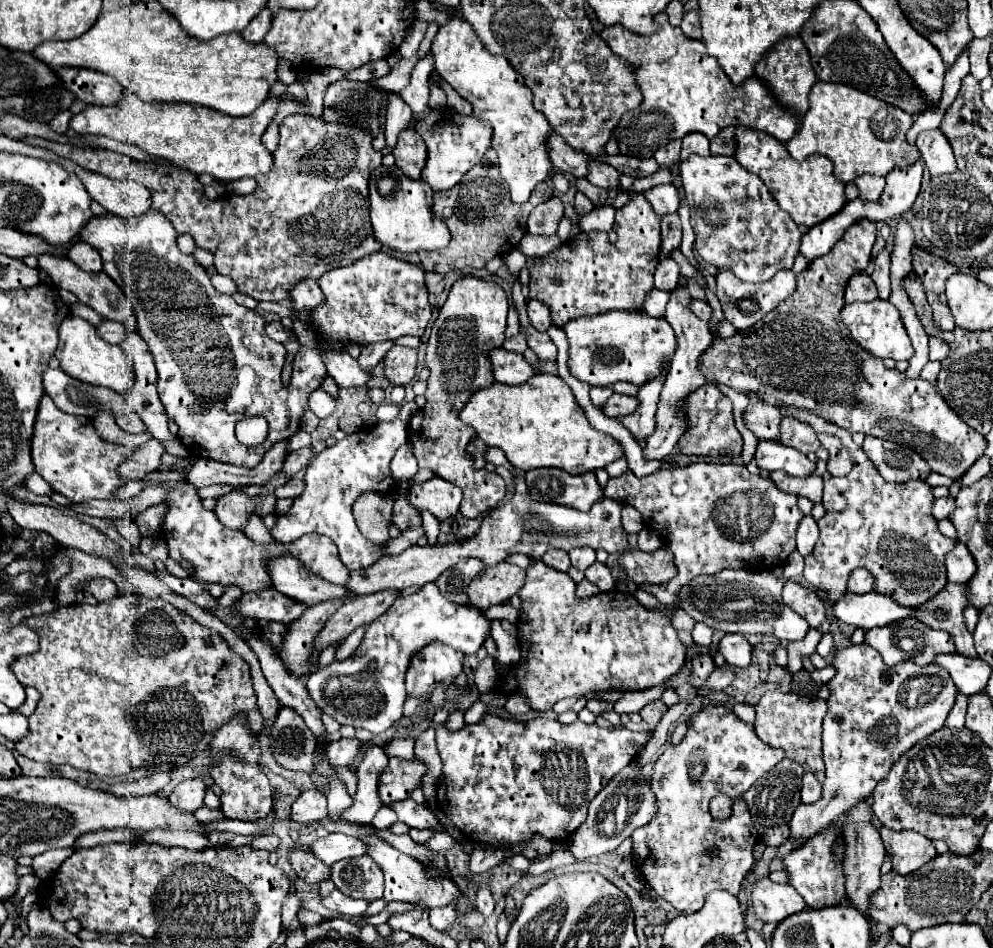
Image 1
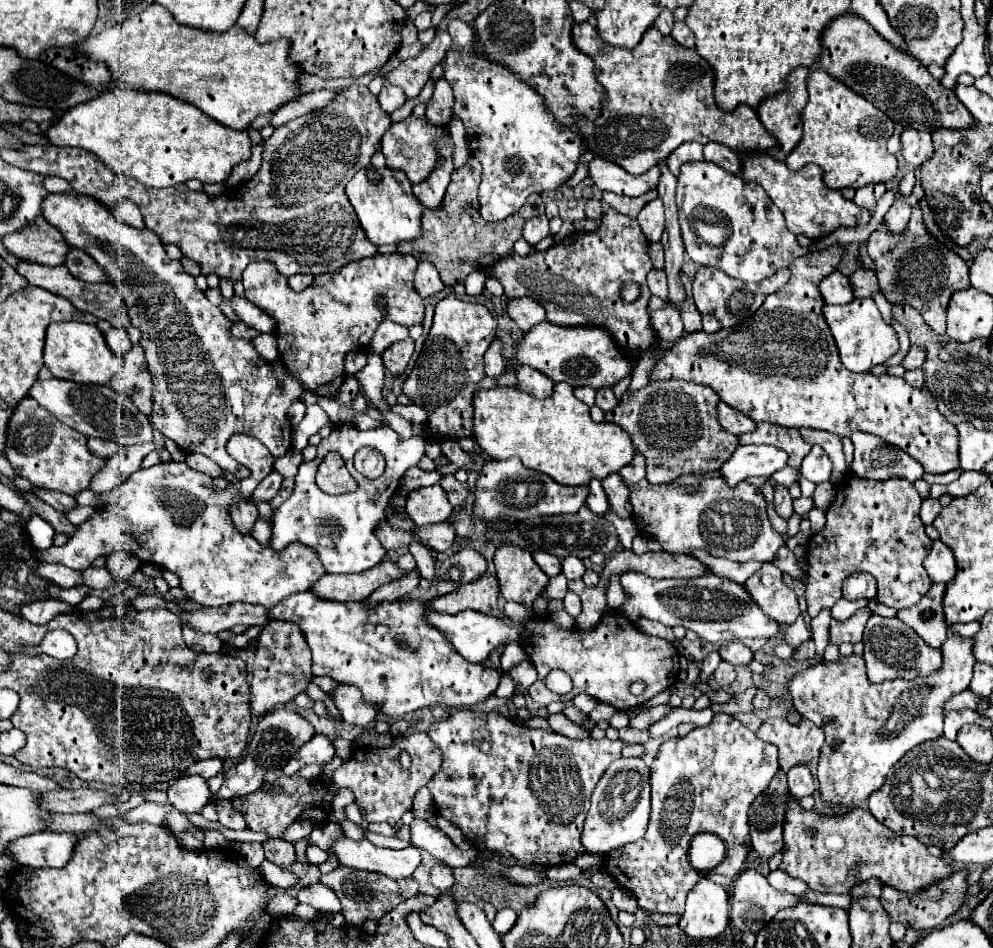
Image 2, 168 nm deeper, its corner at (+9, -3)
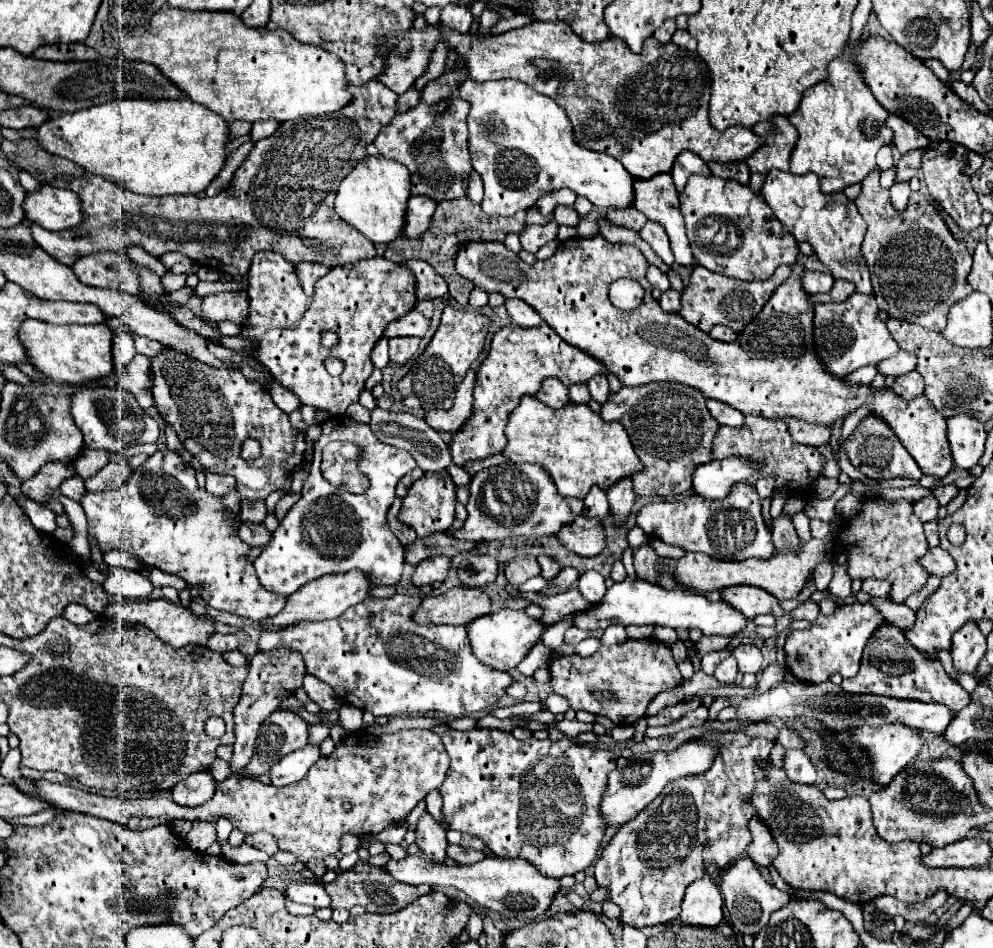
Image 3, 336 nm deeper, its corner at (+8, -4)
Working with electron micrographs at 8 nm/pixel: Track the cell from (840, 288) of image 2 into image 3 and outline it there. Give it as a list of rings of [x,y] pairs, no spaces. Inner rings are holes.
[[[802,272],[802,288],[806,294],[818,294],[818,292],[828,292],[834,284],[834,278],[826,272]]]

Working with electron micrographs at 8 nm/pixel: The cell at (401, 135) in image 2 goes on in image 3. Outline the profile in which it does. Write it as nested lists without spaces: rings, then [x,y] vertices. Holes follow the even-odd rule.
[[[450,96],[438,104],[426,104],[420,100],[420,104],[408,112],[396,114],[394,120],[376,136],[374,144],[380,154],[398,160],[410,170],[412,196],[428,196],[436,202],[466,196],[468,178],[472,172],[466,128],[468,108],[470,104],[458,96]]]

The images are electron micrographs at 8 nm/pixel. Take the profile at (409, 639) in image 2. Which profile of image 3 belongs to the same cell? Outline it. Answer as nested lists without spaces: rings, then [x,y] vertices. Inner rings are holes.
[[[396,594],[392,598],[366,598],[362,604],[356,604],[354,608],[348,608],[340,618],[334,618],[334,620],[324,620],[324,622],[302,622],[302,624],[296,624],[296,626],[290,626],[290,628],[284,628],[280,632],[266,632],[262,630],[260,632],[260,640],[258,640],[258,646],[260,650],[276,650],[276,648],[288,648],[288,650],[294,650],[294,652],[300,652],[302,658],[304,658],[304,664],[306,664],[306,672],[316,676],[318,680],[326,682],[334,692],[336,696],[344,702],[344,704],[350,704],[350,706],[356,706],[364,712],[372,712],[374,716],[394,716],[394,714],[420,714],[420,712],[444,712],[448,716],[456,716],[456,718],[462,718],[462,716],[470,716],[474,712],[480,712],[480,710],[486,710],[486,708],[492,708],[504,694],[506,694],[506,688],[514,684],[512,676],[508,672],[500,672],[500,670],[494,670],[486,664],[482,664],[472,652],[470,652],[470,640],[468,640],[468,632],[464,626],[418,626],[414,620],[412,620],[412,612],[418,608],[420,604],[420,598],[418,596],[404,596],[404,594]]]

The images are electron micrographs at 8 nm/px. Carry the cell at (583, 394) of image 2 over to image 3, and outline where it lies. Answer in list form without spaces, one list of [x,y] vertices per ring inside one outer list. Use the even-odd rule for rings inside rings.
[[[574,384],[574,386],[570,386],[570,400],[576,402],[576,404],[588,402],[588,400],[590,400],[590,394],[588,394],[586,386],[584,386],[584,384]]]

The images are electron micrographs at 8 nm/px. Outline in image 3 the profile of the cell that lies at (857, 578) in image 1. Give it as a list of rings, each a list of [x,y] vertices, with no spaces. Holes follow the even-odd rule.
[[[866,578],[864,584],[862,584],[862,590],[868,592],[870,596],[886,598],[886,596],[890,596],[890,582],[888,580],[878,580],[878,578]]]

